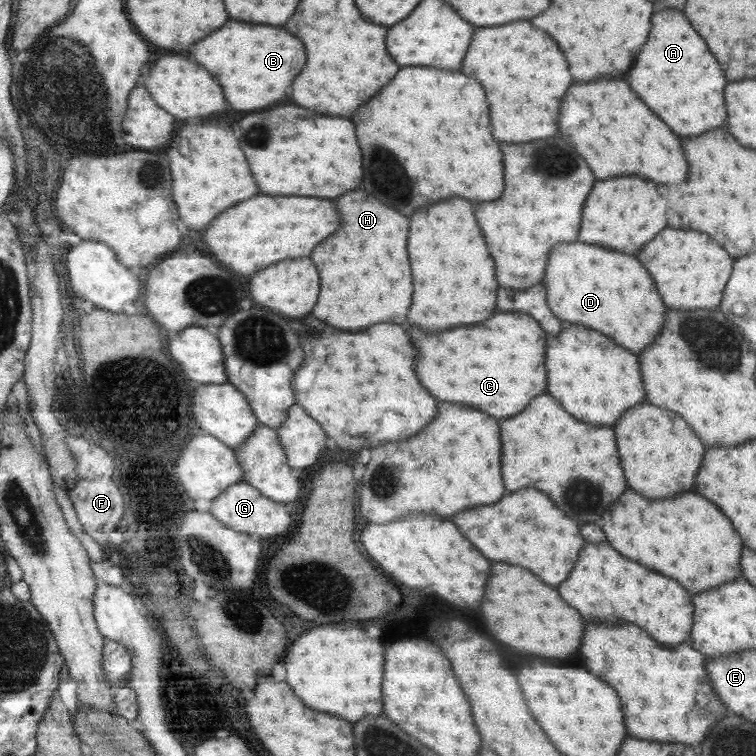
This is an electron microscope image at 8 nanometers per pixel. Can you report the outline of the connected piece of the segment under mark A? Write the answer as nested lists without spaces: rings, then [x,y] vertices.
[[[672,10],[654,14],[654,32],[650,32],[650,44],[638,52],[638,64],[628,72],[634,92],[674,128],[680,136],[698,136],[710,128],[722,126],[726,120],[724,108],[724,70],[710,54],[706,42],[690,26],[686,16]]]

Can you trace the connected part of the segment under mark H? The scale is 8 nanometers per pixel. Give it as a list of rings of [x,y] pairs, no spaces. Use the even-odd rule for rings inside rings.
[[[354,190],[346,196],[338,196],[334,204],[342,208],[342,228],[334,232],[330,240],[322,240],[318,252],[310,256],[314,264],[318,264],[318,272],[322,272],[322,300],[318,300],[314,316],[318,316],[318,320],[326,320],[326,324],[334,324],[336,328],[346,328],[346,332],[360,332],[362,328],[378,322],[406,322],[408,308],[412,304],[412,272],[406,254],[408,218],[376,200],[366,190]]]

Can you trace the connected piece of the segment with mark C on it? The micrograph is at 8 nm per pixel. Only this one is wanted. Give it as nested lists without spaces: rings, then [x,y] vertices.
[[[498,312],[498,316],[494,316],[490,320],[484,320],[484,324],[462,326],[462,328],[454,328],[454,330],[446,330],[446,332],[438,332],[438,334],[424,334],[424,330],[420,330],[418,326],[410,325],[410,332],[414,332],[414,344],[418,344],[418,352],[420,352],[418,354],[418,376],[422,376],[422,384],[426,384],[426,388],[430,388],[430,392],[434,392],[434,396],[438,396],[438,400],[460,402],[464,406],[478,408],[480,412],[490,412],[490,416],[510,418],[510,416],[522,412],[532,398],[536,398],[538,394],[546,392],[546,368],[544,368],[546,334],[544,334],[544,330],[538,324],[540,324],[539,321],[534,320],[528,314],[522,314],[522,312]]]

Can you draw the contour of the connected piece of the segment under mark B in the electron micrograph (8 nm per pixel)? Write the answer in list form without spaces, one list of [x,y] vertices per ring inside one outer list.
[[[230,20],[226,28],[210,34],[206,40],[200,40],[190,48],[190,54],[222,80],[222,88],[226,88],[226,96],[230,96],[230,106],[234,110],[260,110],[276,104],[286,96],[288,86],[306,64],[302,42],[286,30],[236,20]]]

